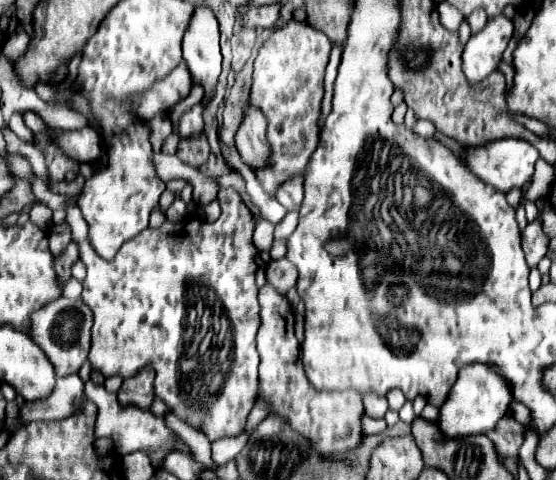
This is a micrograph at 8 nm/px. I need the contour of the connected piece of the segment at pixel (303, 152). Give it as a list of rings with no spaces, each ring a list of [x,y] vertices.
[[[291,19],[275,29],[255,57],[249,103],[259,107],[267,117],[267,141],[271,147],[267,165],[255,169],[255,177],[271,197],[277,195],[287,179],[305,169],[319,143],[319,117],[325,95],[323,77],[329,53],[331,41],[325,33],[313,29],[309,23]]]

